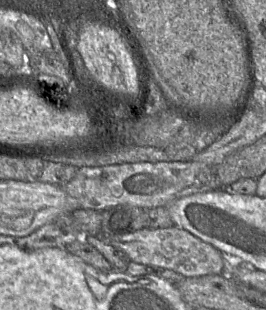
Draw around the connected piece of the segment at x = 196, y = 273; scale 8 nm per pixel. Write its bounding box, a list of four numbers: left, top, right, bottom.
[101,226,224,278]

